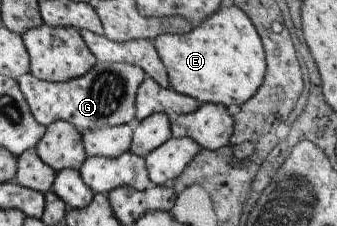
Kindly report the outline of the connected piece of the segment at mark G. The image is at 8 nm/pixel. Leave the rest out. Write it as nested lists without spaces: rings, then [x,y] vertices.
[[[98,61],[89,72],[71,80],[47,82],[29,71],[17,81],[39,124],[46,127],[55,120],[66,120],[82,134],[84,130],[132,125],[136,118],[136,92],[146,76],[137,65]]]

